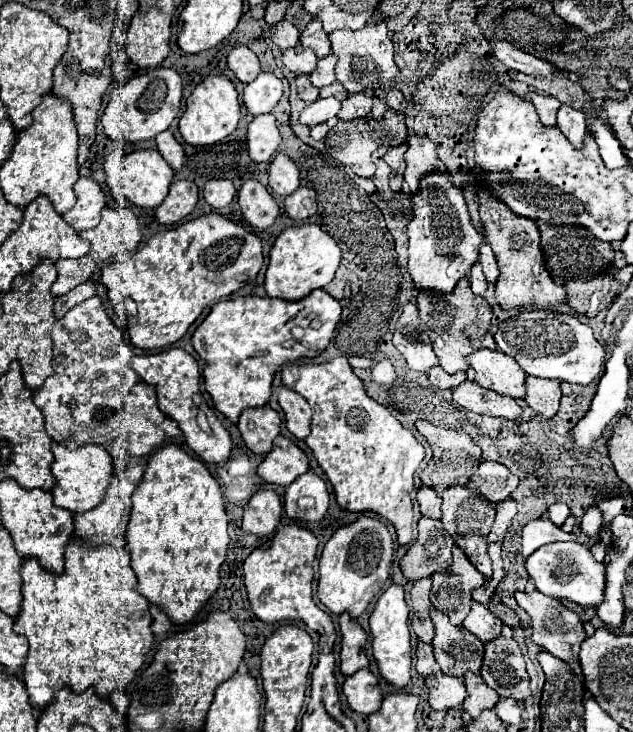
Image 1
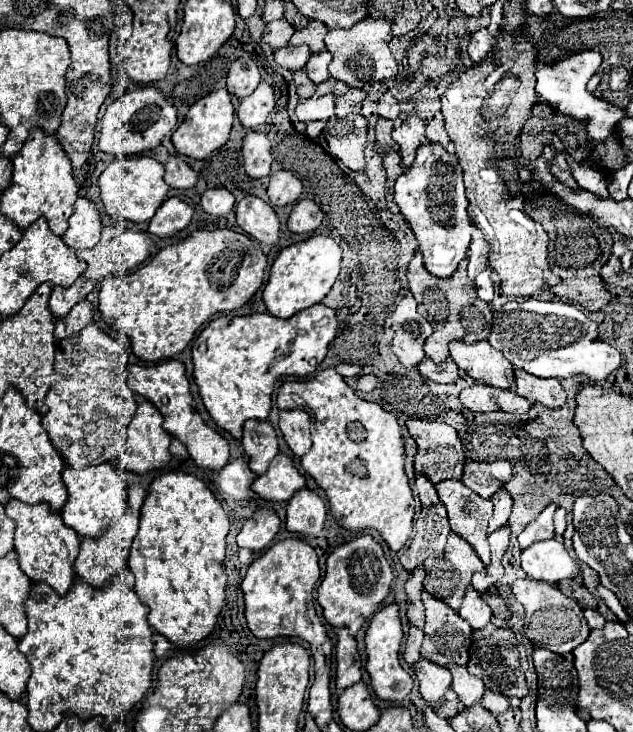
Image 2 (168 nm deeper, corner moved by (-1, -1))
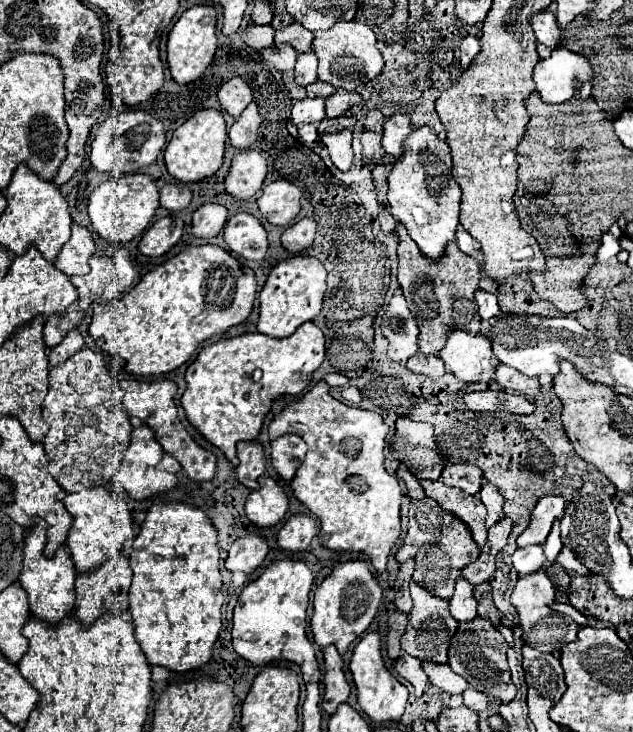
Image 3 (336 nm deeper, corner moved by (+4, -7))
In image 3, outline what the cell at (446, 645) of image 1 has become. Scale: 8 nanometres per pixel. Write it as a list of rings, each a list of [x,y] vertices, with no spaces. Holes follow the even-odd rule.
[[[411,583],[411,597],[413,597],[413,611],[409,613],[409,627],[407,627],[405,635],[401,637],[403,651],[407,651],[409,655],[413,655],[421,661],[447,663],[449,639],[457,631],[457,621],[449,613],[449,603],[445,599],[437,599],[437,597],[429,595],[417,583]]]

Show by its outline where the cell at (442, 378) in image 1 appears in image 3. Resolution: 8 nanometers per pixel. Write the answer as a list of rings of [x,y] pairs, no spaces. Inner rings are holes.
[[[423,353],[413,355],[407,361],[407,369],[419,375],[425,375],[429,379],[441,379],[445,375],[445,365],[441,363],[441,359],[433,355],[423,355]]]

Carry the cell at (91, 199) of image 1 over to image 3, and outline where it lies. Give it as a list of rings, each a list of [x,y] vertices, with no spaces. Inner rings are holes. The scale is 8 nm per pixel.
[[[73,223],[71,231],[73,233],[71,233],[69,241],[63,245],[63,249],[55,261],[55,267],[65,271],[65,275],[69,275],[69,277],[87,273],[89,271],[87,261],[95,253],[95,241],[87,227]]]

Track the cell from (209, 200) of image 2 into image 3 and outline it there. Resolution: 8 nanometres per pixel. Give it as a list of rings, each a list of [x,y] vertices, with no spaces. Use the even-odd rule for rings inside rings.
[[[205,203],[193,213],[193,229],[195,237],[213,237],[217,235],[227,221],[227,209],[217,203]]]

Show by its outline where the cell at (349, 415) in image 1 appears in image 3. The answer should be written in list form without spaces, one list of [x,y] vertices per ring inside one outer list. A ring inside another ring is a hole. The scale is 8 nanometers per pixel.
[[[319,381],[301,399],[289,403],[269,423],[271,439],[283,433],[297,433],[309,445],[303,467],[291,479],[291,489],[319,517],[321,543],[335,551],[365,553],[377,571],[387,569],[387,557],[401,535],[401,487],[383,467],[387,431],[389,427],[379,413],[349,407],[333,399],[325,381]],[[341,469],[343,479],[339,479]]]

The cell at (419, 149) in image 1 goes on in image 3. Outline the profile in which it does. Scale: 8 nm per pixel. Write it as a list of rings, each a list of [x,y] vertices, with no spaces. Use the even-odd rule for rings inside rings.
[[[393,115],[383,125],[383,149],[395,159],[401,157],[401,143],[411,131],[411,121],[407,115]]]

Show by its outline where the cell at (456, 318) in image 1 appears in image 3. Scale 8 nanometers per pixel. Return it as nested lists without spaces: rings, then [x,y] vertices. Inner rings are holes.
[[[401,223],[397,225],[395,233],[399,235],[399,285],[409,303],[411,315],[419,323],[419,351],[423,355],[439,355],[445,339],[449,339],[449,331],[461,329],[469,331],[471,335],[479,335],[481,317],[477,313],[475,301],[475,291],[481,277],[479,263],[465,255],[457,243],[449,243],[447,255],[435,263],[421,255],[417,243],[409,237]]]

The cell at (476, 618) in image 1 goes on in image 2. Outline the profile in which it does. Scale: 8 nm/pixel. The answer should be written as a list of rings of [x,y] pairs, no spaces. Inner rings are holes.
[[[468,587],[464,593],[464,601],[460,607],[460,617],[466,619],[474,629],[482,629],[484,625],[490,623],[492,611],[486,605],[486,601],[480,597],[480,593],[474,587]]]

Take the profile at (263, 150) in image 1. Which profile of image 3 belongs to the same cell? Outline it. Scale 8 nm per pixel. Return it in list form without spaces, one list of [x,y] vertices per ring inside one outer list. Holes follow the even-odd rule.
[[[239,151],[231,161],[231,169],[225,179],[225,189],[235,199],[249,199],[263,187],[265,175],[267,161],[259,151]]]

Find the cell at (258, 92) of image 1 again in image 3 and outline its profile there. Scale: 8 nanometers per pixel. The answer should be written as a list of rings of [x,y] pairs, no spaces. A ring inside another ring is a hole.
[[[251,101],[247,109],[241,113],[241,117],[233,123],[229,129],[229,141],[237,149],[247,149],[257,141],[257,129],[261,125],[261,115],[257,109],[257,103]]]

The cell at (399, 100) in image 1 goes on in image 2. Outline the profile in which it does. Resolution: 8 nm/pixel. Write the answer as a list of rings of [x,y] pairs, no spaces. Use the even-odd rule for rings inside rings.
[[[384,93],[380,99],[378,99],[378,109],[376,113],[384,119],[398,119],[400,115],[400,107],[398,107],[398,101],[390,95],[390,93]]]

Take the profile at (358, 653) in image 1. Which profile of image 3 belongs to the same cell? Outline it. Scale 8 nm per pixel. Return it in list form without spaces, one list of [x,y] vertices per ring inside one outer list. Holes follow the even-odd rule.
[[[333,645],[325,647],[325,681],[323,683],[325,683],[325,695],[323,695],[321,707],[331,715],[343,701],[347,701],[351,693],[351,687],[343,671],[343,659],[337,653],[337,647]]]

